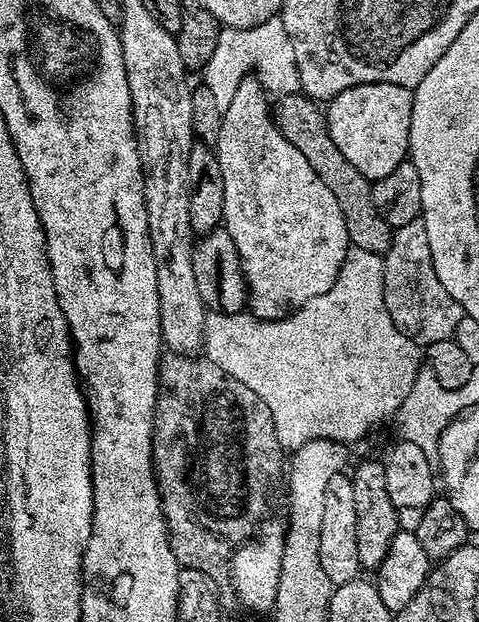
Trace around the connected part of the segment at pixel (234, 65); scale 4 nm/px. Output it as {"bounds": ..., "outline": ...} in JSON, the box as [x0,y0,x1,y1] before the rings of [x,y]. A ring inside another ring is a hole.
{"bounds":[202,16,292,99],"outline":[[[275,16],[260,27],[260,32],[233,29],[230,36],[232,37],[225,38],[225,46],[214,49],[214,54],[210,55],[209,62],[202,70],[202,83],[210,90],[211,98],[227,99],[234,96],[242,77],[251,71],[256,74],[269,94],[276,95],[276,77],[272,77],[272,57],[276,57],[276,45],[280,45],[280,41],[284,41],[284,45],[292,45],[285,25]],[[259,33],[262,34],[258,35]],[[280,33],[285,33],[284,37],[280,37]]]}

